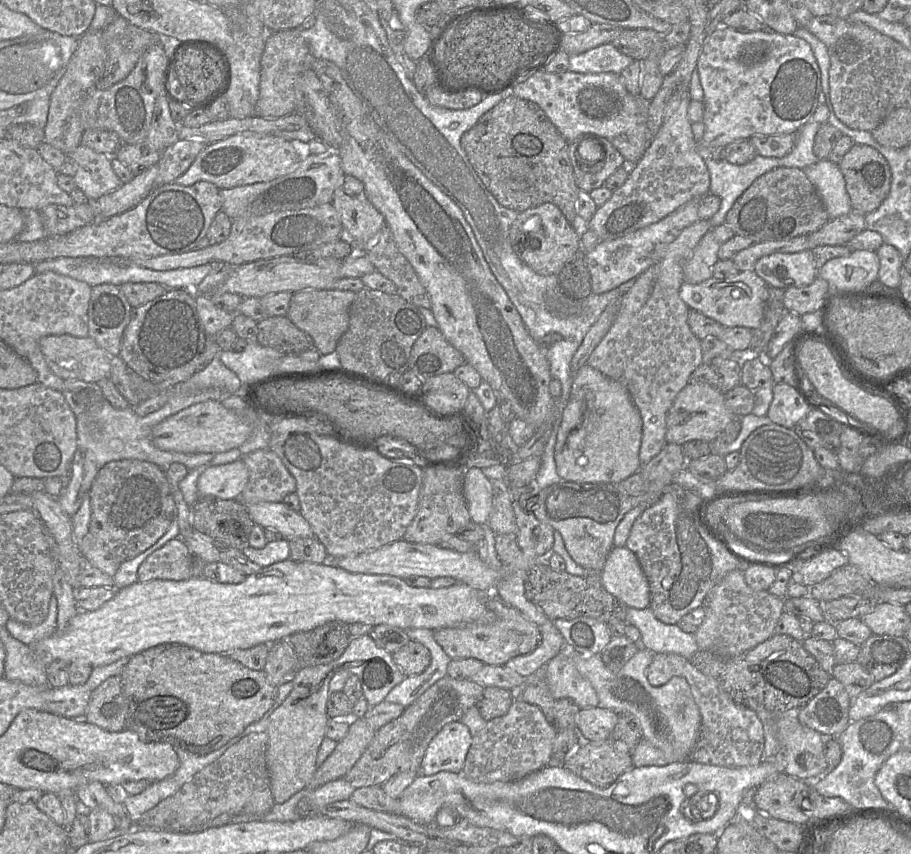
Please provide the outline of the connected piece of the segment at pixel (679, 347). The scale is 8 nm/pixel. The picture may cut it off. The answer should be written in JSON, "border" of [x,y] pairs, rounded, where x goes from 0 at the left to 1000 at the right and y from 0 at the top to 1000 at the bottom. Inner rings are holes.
{"border":[[[767,258],[753,266],[733,287],[728,302],[698,326],[693,337],[679,350],[679,363],[671,384],[644,423],[649,430],[683,450],[689,457],[695,472],[701,480],[706,494],[701,527],[704,547],[722,533],[732,519],[732,484],[744,460],[756,448],[760,437],[772,425],[773,413],[769,398],[757,385],[755,379],[757,361],[748,350],[745,340],[751,330],[751,310],[772,276],[782,268],[778,258]]]}

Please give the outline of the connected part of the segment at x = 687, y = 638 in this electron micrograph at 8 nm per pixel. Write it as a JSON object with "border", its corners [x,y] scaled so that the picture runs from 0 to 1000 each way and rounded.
{"border":[[[714,711],[689,712],[687,730],[703,739],[703,756],[719,766],[740,765],[756,773],[767,760],[761,741],[751,740],[743,731],[726,728]]]}

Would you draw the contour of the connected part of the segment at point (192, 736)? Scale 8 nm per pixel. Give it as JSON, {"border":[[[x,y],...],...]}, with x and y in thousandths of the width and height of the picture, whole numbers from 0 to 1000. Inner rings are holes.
{"border":[[[177,754],[144,768],[131,792],[135,814],[139,821],[137,852],[147,856],[157,869],[184,869],[220,884],[225,884],[241,877],[252,865],[263,859],[271,850],[284,844],[303,821],[305,809],[305,806],[295,797],[290,785],[271,782],[265,776],[252,772],[247,766],[224,765],[196,754]]]}

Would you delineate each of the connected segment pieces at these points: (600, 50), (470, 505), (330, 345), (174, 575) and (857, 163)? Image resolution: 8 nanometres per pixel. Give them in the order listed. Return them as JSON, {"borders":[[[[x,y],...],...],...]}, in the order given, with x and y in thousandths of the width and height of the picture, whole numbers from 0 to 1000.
{"borders":[[[[665,50],[637,63],[626,64],[623,82],[633,85],[682,87],[695,71],[672,50]]],[[[516,548],[508,560],[508,578],[517,610],[525,615],[536,614],[541,585],[539,563],[527,548]]],[[[330,340],[323,342],[316,362],[316,372],[332,388],[339,391],[346,407],[360,416],[369,410],[371,399],[383,381],[383,362],[391,343],[381,340]]],[[[199,630],[189,631],[166,648],[155,659],[150,669],[150,677],[154,681],[162,681],[169,678],[200,680],[213,673],[220,672],[214,672],[213,652]]],[[[939,167],[920,193],[928,210],[935,246],[947,252],[956,249],[976,228],[979,208],[977,194],[960,173]]]]}

